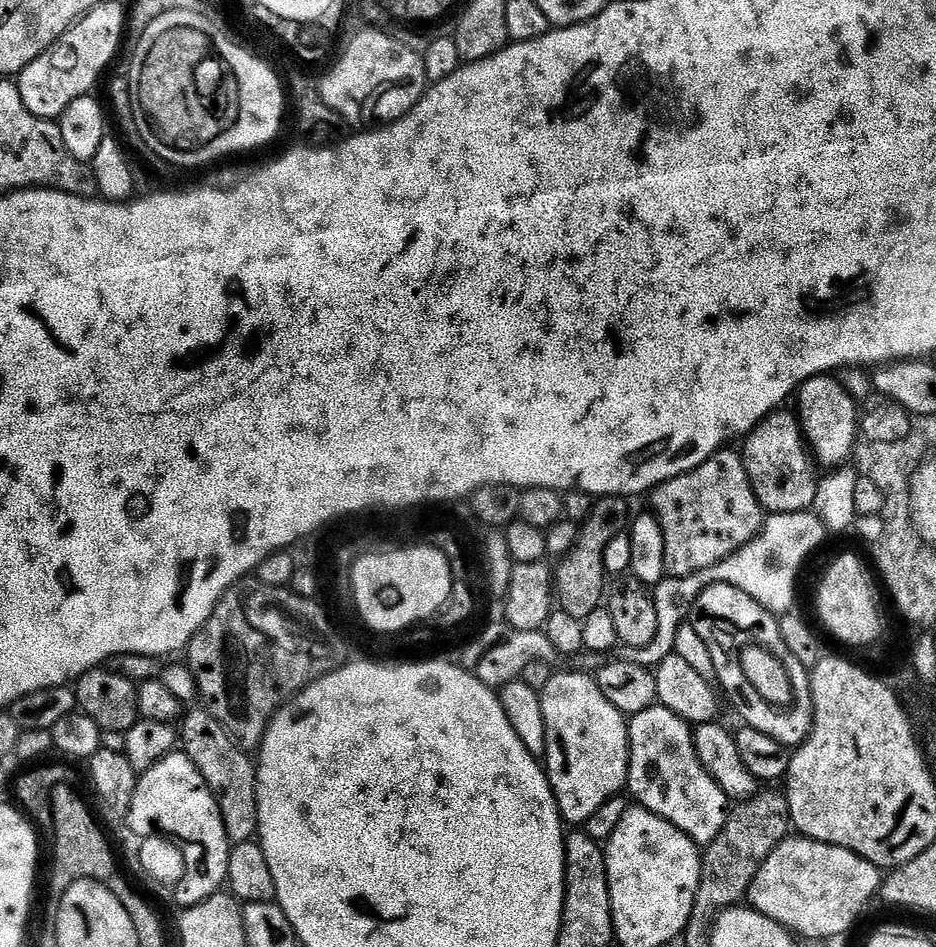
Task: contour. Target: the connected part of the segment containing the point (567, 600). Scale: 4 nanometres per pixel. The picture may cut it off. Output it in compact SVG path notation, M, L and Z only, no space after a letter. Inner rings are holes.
M606 496L597 499L593 504L594 508L591 510L586 522L581 523L575 546L557 563L554 570L554 588L556 591L556 602L561 610L561 613L568 614L572 618L576 618L581 622L587 621L598 608L603 605L606 596L606 572L604 570L604 556L606 548L627 528L630 524L630 510L628 508L629 501L625 497L620 496Z

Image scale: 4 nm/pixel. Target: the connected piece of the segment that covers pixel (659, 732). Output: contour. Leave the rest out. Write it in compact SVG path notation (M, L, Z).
M659 702L628 720L626 792L640 808L670 821L700 846L718 838L730 819L728 795L698 758L693 729L688 721Z

